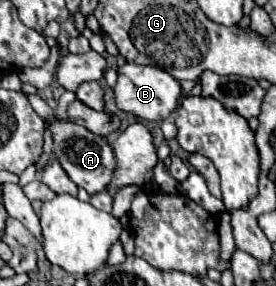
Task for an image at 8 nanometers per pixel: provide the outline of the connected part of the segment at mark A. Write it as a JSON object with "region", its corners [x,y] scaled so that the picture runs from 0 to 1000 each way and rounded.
{"region":[[[98,332],[105,360],[120,367],[120,381],[134,388],[141,409],[156,409],[163,423],[178,416],[185,430],[185,458],[192,458],[192,500],[199,500],[199,549],[214,556],[221,584],[243,598],[243,612],[286,647],[301,654],[322,682],[344,682],[344,675],[366,675],[395,654],[395,633],[409,633],[409,591],[417,591],[417,549],[409,549],[409,521],[395,514],[395,500],[315,458],[308,444],[293,437],[272,437],[272,430],[214,430],[192,402],[192,381],[141,339],[141,332]]]}

